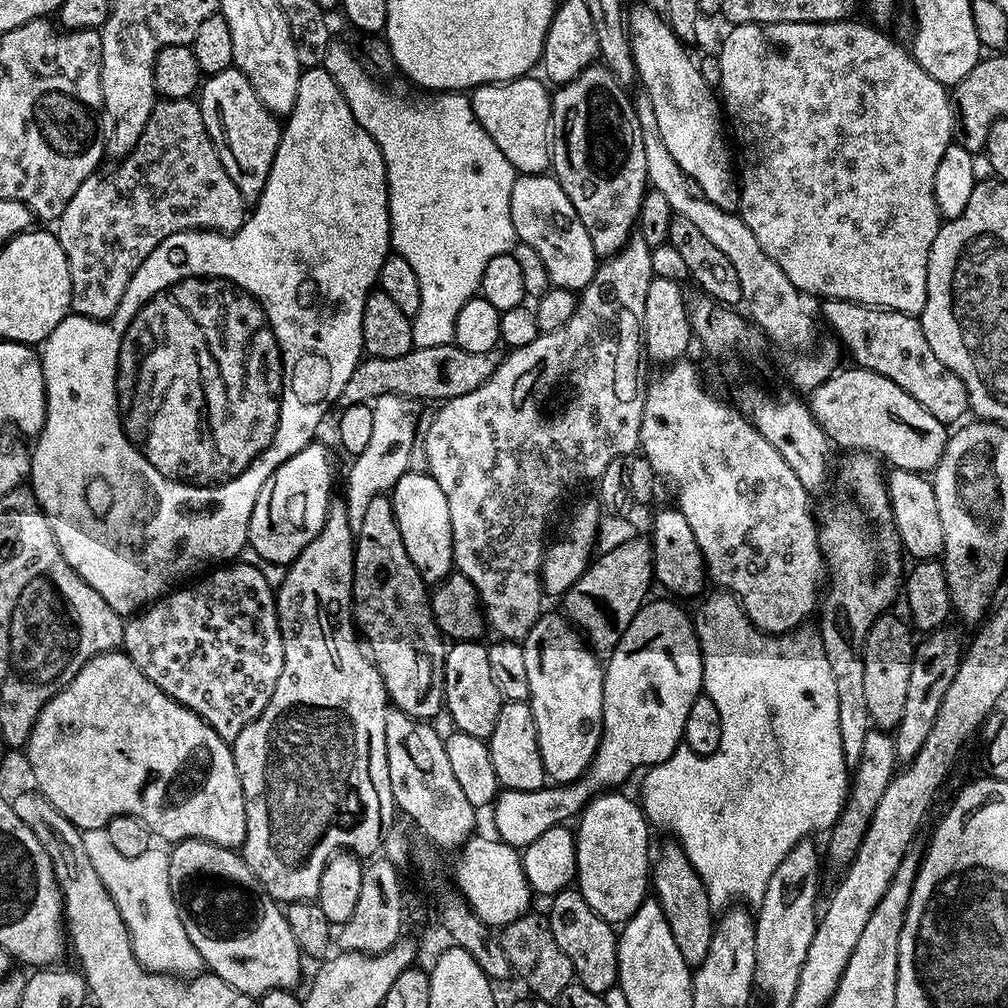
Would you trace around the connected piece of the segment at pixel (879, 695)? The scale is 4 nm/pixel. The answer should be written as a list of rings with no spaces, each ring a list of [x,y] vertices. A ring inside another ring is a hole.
[[[885,614],[877,618],[870,626],[868,637],[864,643],[866,675],[862,683],[866,689],[866,710],[870,710],[873,725],[880,730],[895,730],[902,718],[906,689],[909,688],[910,663],[912,663],[914,651],[913,629],[892,615]]]

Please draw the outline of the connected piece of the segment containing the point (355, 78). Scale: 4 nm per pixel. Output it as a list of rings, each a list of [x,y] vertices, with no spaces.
[[[334,42],[322,66],[330,78],[334,78],[338,90],[342,90],[346,102],[350,102],[350,111],[358,126],[378,142],[386,162],[392,248],[395,255],[410,262],[422,290],[422,306],[418,314],[411,317],[414,345],[425,348],[450,344],[456,338],[458,310],[479,293],[486,262],[511,253],[517,243],[514,222],[510,218],[510,194],[516,189],[518,173],[506,154],[498,150],[494,138],[482,130],[467,95],[458,92],[420,94],[424,96],[417,100],[395,96],[375,80],[377,77],[357,53],[356,56],[346,45]]]

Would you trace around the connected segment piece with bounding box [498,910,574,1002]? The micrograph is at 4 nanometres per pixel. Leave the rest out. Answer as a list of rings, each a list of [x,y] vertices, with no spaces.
[[[530,910],[522,918],[510,922],[499,929],[498,939],[502,950],[506,950],[506,958],[510,958],[513,973],[528,983],[533,997],[538,1000],[554,1002],[566,990],[566,986],[574,983],[574,973],[570,958],[562,954],[558,942],[554,942],[554,934],[550,934],[547,915]]]

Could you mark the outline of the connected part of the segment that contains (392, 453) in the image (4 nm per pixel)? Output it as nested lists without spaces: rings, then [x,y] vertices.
[[[386,394],[376,397],[371,405],[374,414],[374,427],[370,434],[370,442],[362,454],[358,454],[351,461],[352,469],[348,472],[348,517],[350,526],[359,530],[362,518],[366,515],[366,506],[376,496],[391,493],[392,487],[409,471],[412,460],[412,451],[418,448],[418,432],[420,412],[417,401],[410,396],[396,396]]]

